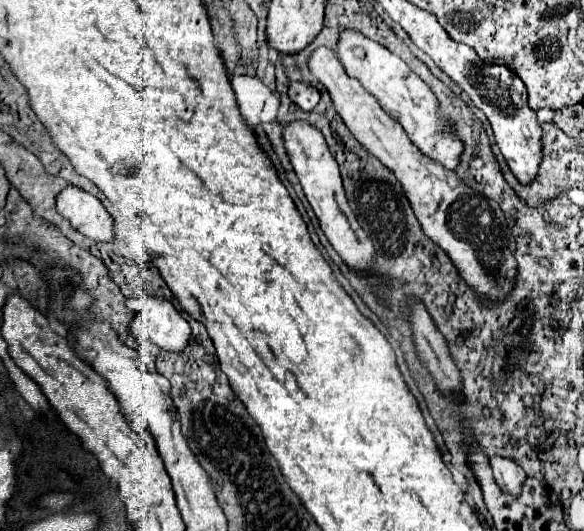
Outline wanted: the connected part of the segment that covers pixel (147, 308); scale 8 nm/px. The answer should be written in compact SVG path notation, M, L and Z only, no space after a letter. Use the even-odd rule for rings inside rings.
M160 297L146 299L142 309L134 315L134 319L130 323L130 331L132 331L132 325L134 325L134 333L138 339L142 339L142 335L144 335L146 339L150 339L154 345L158 345L164 351L180 351L188 345L188 339L190 339L188 321L176 311L176 307L168 299L160 299Z

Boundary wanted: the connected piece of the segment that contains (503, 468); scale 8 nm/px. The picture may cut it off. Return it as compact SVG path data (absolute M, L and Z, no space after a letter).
M492 457L490 465L492 465L494 479L496 479L498 487L506 493L518 495L522 489L522 483L526 479L524 469L520 469L520 465L516 465L514 461L504 459L504 457Z

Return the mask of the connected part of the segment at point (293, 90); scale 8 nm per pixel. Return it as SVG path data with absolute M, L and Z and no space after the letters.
M291 81L288 88L290 101L294 105L298 105L302 111L312 111L318 101L320 101L320 93L316 87L308 85L308 83L300 83L300 81Z

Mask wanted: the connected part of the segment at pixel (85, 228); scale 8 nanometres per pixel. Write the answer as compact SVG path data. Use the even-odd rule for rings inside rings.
M70 185L58 195L56 207L82 235L94 241L114 239L114 219L94 195Z

